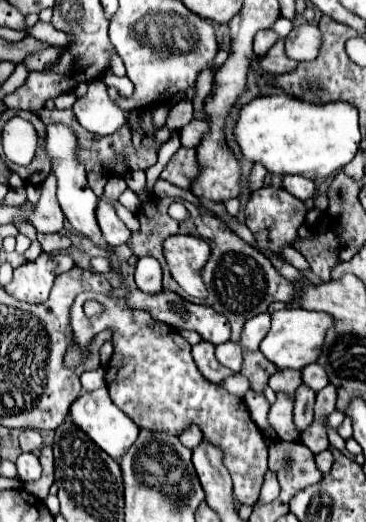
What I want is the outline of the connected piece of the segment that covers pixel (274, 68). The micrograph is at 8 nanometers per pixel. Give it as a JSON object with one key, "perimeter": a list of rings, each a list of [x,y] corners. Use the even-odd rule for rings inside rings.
{"perimeter":[[[280,38],[264,58],[260,58],[260,66],[266,70],[266,72],[272,72],[272,74],[286,74],[290,70],[294,70],[298,66],[298,62],[294,62],[292,58],[286,56],[284,52],[284,38]]]}

